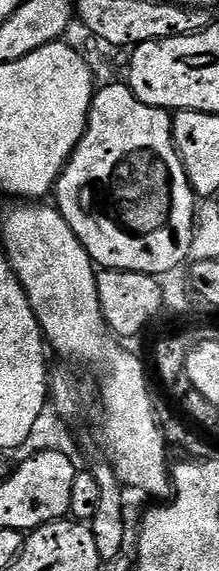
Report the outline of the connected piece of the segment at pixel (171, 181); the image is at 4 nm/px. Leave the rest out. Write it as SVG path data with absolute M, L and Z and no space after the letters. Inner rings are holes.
M112 81L100 88L92 96L92 108L88 110L88 126L84 129L80 144L76 146L76 152L68 158L68 164L64 167L64 171L55 185L55 206L61 217L70 225L70 229L74 229L78 241L86 249L86 253L92 258L92 262L97 268L110 271L133 271L153 277L165 277L164 275L170 274L175 267L189 262L192 253L192 229L196 222L198 206L198 196L192 192L192 186L184 172L180 155L176 151L176 142L172 139L172 115L163 107L146 105L130 90L127 82Z

